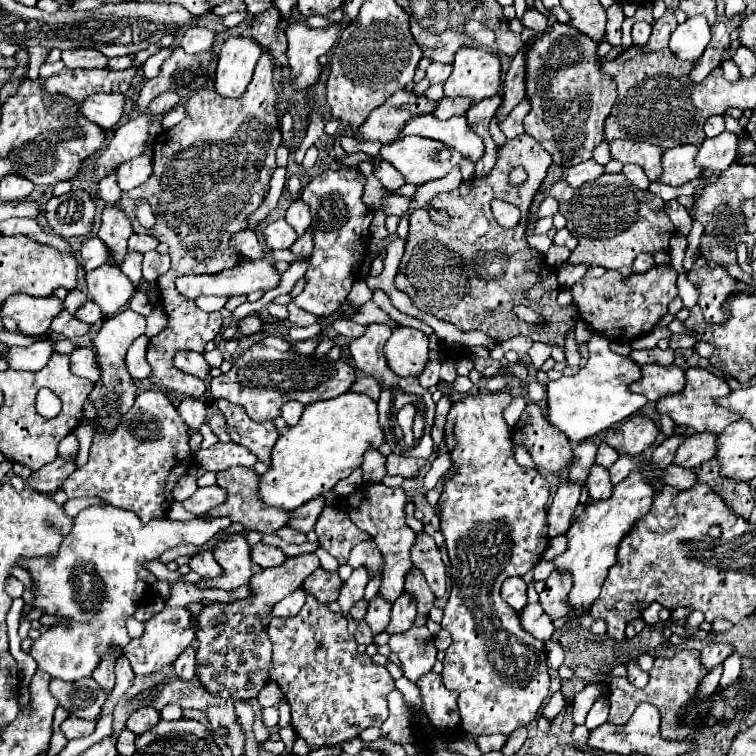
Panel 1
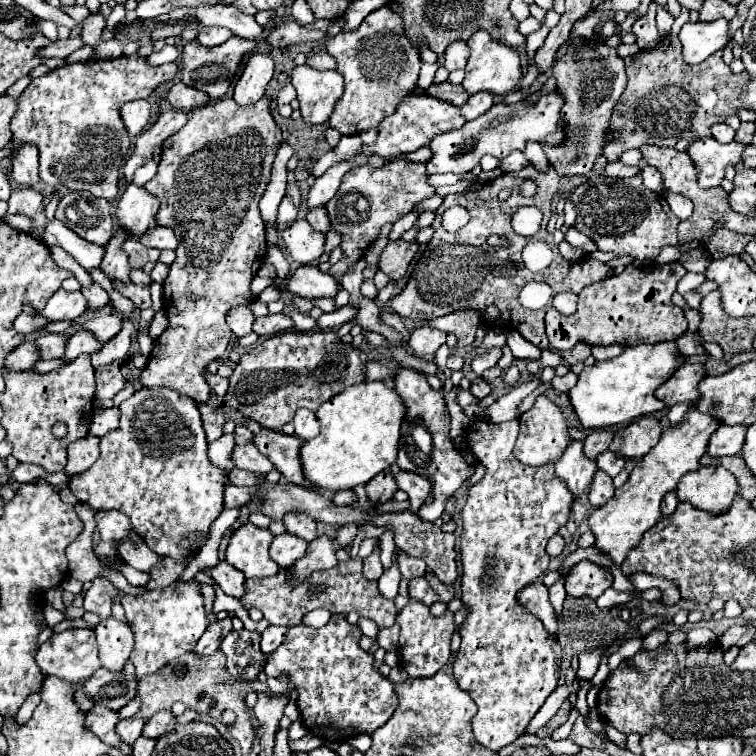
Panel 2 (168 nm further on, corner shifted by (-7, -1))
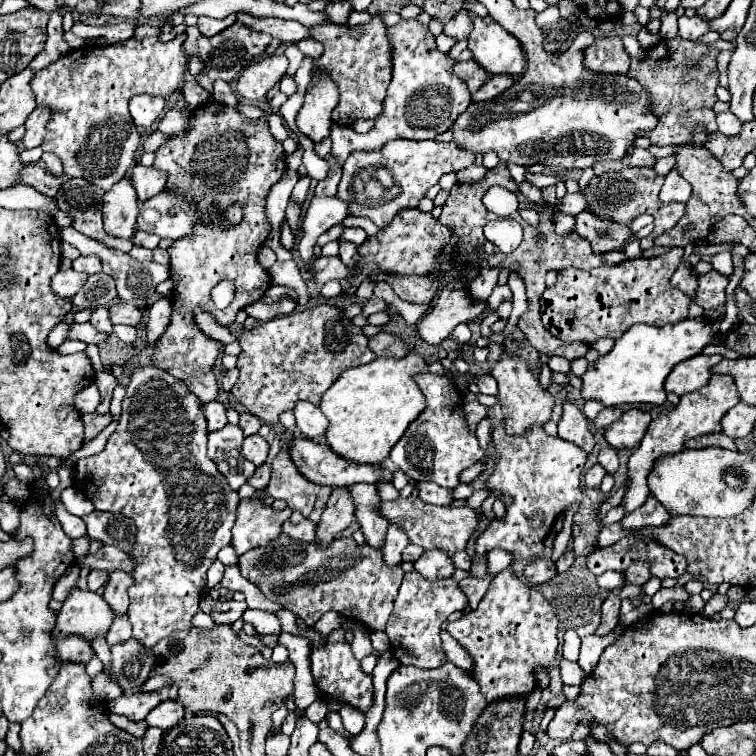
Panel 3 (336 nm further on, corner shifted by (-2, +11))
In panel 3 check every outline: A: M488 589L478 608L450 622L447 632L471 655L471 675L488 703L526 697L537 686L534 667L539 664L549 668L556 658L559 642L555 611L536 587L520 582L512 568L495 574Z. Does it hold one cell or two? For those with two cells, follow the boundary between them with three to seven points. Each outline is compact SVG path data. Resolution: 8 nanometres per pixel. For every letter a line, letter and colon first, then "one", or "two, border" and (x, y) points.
A: one

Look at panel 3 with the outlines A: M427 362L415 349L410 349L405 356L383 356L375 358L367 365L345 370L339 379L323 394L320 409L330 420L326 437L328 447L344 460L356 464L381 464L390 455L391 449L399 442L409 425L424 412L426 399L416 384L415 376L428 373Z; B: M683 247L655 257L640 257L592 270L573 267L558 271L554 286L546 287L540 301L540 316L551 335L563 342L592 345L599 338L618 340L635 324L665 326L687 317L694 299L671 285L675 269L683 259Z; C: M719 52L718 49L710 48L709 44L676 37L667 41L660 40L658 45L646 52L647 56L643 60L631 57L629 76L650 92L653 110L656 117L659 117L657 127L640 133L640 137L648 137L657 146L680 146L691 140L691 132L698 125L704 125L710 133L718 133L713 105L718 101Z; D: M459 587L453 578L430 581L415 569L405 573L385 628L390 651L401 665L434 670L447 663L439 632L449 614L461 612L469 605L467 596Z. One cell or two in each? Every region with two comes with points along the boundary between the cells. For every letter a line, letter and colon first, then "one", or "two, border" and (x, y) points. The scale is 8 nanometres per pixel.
A: one
B: one
C: one
D: one

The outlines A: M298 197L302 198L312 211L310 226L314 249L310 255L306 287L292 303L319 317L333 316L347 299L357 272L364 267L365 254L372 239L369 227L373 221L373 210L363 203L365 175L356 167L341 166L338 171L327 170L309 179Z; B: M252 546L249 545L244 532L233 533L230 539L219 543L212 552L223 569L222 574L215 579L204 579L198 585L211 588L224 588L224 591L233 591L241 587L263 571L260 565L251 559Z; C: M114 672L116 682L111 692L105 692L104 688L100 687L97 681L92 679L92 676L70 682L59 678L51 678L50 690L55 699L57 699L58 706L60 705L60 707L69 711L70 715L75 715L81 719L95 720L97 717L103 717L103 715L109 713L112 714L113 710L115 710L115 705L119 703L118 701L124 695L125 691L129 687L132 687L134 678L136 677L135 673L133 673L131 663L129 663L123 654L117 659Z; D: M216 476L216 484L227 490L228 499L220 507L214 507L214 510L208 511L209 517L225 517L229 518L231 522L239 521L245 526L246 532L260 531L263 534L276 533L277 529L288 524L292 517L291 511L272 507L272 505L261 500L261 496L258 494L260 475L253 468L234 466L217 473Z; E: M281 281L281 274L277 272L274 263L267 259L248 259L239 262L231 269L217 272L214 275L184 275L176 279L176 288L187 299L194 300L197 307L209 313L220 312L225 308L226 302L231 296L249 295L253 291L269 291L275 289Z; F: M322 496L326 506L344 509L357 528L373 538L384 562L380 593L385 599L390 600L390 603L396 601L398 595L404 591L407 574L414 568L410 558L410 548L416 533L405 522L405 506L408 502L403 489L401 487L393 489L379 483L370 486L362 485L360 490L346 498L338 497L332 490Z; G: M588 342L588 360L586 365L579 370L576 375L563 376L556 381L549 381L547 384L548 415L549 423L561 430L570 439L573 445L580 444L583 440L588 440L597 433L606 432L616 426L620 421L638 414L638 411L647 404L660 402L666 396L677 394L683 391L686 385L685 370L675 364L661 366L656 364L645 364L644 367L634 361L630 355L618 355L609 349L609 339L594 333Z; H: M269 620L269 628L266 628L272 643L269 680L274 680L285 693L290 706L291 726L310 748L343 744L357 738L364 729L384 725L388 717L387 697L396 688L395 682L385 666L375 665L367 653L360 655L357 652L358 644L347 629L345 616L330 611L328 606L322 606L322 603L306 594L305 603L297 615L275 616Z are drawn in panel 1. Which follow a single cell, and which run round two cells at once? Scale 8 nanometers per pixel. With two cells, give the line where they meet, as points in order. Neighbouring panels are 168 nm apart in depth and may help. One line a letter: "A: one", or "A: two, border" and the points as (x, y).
A: one
B: one
C: two, border (110, 692), (102, 705), (99, 716)
D: one
E: two, border (230, 296), (226, 294), (200, 294), (193, 299)
F: one
G: two, border (643, 367), (641, 376), (629, 388), (633, 392), (641, 394), (648, 401)
H: one

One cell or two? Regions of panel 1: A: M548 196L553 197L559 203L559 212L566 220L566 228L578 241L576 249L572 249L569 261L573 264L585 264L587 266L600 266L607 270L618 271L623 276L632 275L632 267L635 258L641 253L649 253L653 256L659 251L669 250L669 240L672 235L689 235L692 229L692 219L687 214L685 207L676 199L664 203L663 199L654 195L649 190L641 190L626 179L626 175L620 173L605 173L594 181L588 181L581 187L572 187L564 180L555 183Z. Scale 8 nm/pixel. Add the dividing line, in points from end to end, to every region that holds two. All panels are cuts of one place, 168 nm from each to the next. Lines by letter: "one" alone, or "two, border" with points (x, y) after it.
A: two, border (665, 203), (663, 205), (664, 212), (676, 232)

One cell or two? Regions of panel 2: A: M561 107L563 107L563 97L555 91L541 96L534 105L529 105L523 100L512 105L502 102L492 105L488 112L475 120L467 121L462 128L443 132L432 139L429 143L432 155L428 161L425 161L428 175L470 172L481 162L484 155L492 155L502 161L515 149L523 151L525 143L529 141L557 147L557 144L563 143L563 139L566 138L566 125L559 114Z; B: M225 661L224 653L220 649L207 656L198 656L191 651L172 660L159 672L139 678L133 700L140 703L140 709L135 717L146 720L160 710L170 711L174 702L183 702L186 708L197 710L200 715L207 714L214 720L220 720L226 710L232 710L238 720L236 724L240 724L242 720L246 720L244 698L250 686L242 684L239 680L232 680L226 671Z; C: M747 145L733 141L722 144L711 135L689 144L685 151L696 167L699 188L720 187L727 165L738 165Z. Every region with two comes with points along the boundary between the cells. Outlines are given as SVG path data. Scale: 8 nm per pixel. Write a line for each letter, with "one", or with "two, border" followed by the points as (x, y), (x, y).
A: one
B: one
C: one

